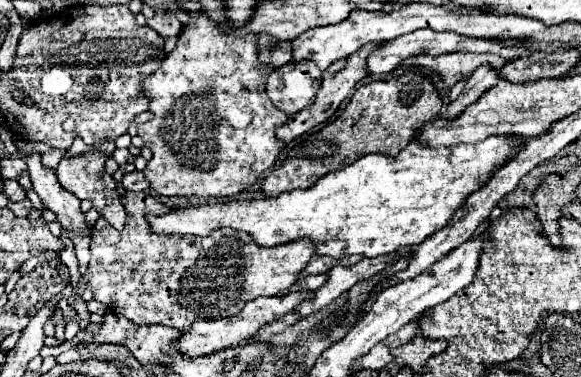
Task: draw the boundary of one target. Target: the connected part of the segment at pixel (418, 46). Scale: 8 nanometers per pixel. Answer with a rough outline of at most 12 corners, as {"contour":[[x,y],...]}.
{"contour":[[419,29],[385,41],[369,55],[369,73],[389,73],[427,53],[491,53],[507,61],[533,51],[453,31]]}

